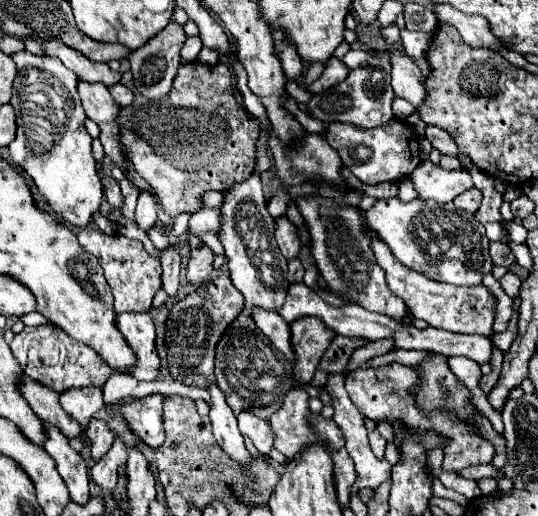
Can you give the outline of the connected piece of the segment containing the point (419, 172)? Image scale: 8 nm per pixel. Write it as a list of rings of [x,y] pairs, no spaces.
[[[423,160],[419,168],[411,174],[411,180],[419,200],[435,200],[439,204],[453,200],[473,186],[471,174],[467,170],[449,172],[441,166],[431,164],[431,160]]]

